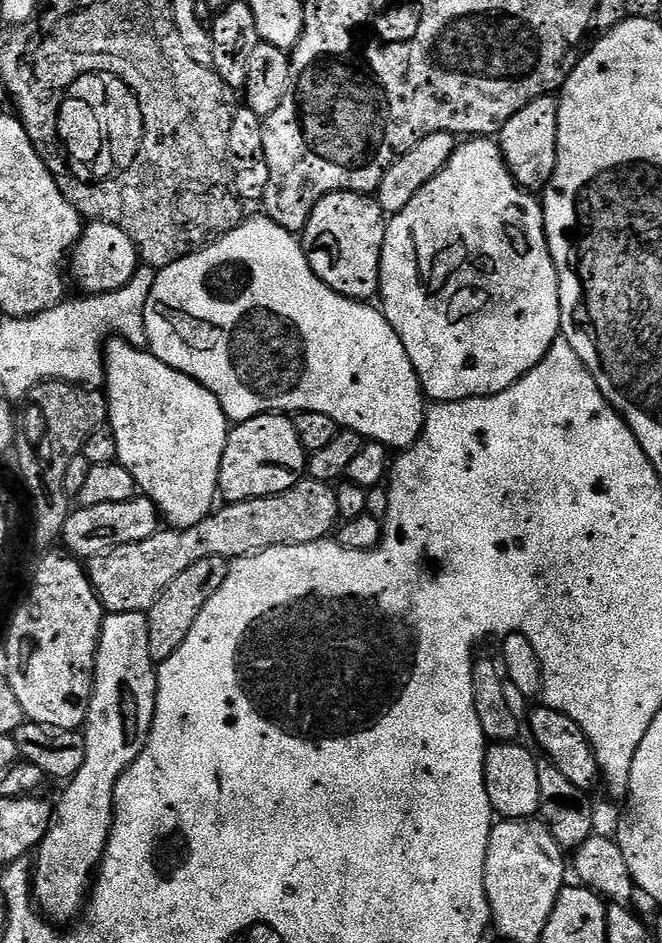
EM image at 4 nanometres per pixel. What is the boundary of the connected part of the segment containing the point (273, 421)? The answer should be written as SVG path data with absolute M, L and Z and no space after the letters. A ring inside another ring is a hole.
M265 412L262 416L239 421L229 431L226 450L222 450L222 466L218 470L219 495L229 504L237 504L282 494L305 479L308 458L309 453L304 451L291 415Z

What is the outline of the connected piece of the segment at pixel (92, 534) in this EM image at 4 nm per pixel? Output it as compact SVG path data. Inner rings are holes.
M140 494L130 502L105 502L102 506L73 507L66 518L62 544L71 555L87 562L118 546L142 542L161 531L161 528L162 517L156 509L156 503Z

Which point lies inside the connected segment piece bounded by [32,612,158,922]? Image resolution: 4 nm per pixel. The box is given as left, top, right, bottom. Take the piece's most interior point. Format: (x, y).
(123, 703)

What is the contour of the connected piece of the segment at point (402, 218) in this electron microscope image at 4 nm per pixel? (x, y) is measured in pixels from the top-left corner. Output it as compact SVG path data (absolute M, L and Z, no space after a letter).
M468 138L457 147L456 153L446 162L446 166L406 206L406 210L395 213L387 221L384 230L384 245L380 259L379 303L384 317L398 334L406 354L418 374L424 395L429 401L445 404L470 398L493 396L521 380L550 350L550 346L561 335L560 331L560 279L556 273L556 264L548 249L548 235L544 233L544 209L541 201L536 200L531 191L516 183L506 166L500 145L492 138Z

